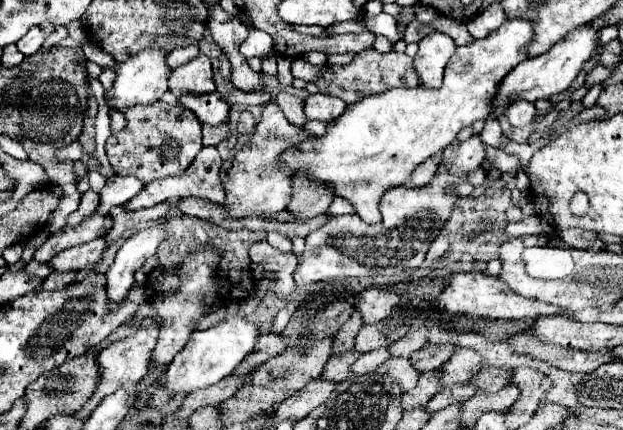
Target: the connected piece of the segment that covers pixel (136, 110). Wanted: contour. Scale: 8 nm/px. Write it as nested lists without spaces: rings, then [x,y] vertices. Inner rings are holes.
[[[163,101],[151,105],[139,105],[123,111],[127,127],[107,139],[107,157],[117,175],[133,175],[143,183],[181,175],[203,149],[201,123],[193,111],[181,105],[167,105]]]

